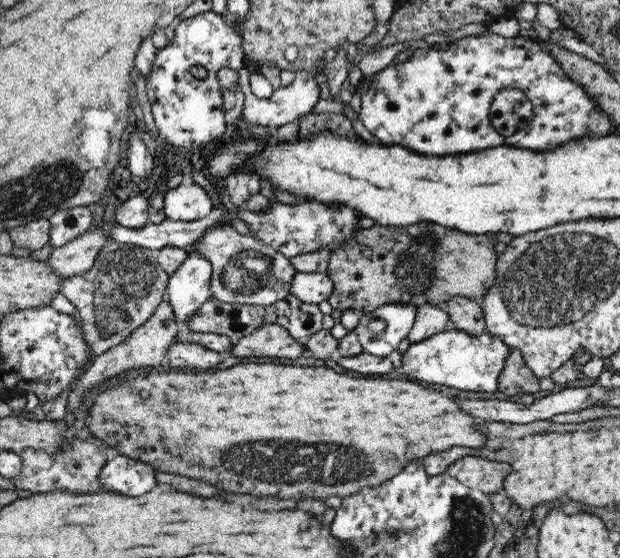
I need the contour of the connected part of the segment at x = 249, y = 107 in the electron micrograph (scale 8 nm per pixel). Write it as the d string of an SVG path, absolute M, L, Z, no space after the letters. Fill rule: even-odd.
M300 72L295 73L296 79L290 87L280 87L274 90L272 97L262 98L256 97L248 85L248 78L246 73L242 73L239 81L242 85L243 92L245 93L244 106L242 107L242 117L246 121L248 127L262 126L272 129L277 129L281 125L286 125L294 121L295 118L307 116L310 114L312 108L322 98L320 95L320 88L315 79L308 73Z

